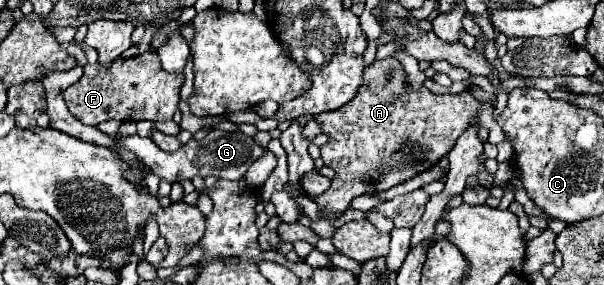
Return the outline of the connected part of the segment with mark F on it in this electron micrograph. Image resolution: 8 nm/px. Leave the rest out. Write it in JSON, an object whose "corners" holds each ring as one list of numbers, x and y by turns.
{"corners":[[145,52,135,58,117,58,111,66,103,68,96,63,84,67,83,78,63,92,69,112,87,126,98,126,106,120,151,120,169,122,179,104,179,88,183,74,163,72,157,52]]}

